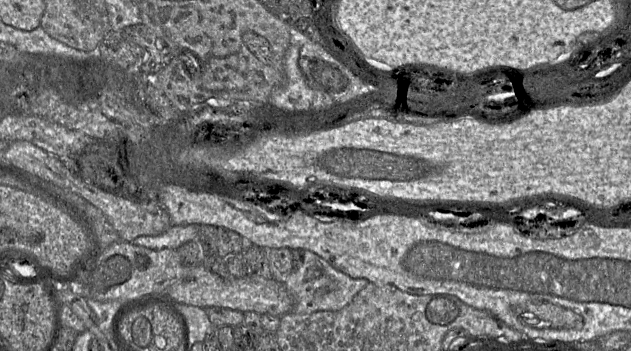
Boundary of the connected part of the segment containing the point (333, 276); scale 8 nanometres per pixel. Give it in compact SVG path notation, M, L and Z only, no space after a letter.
M292 249L293 269L285 281L285 287L293 298L296 314L316 311L338 311L344 308L368 284L366 279L352 278L334 268L329 262L306 249Z

